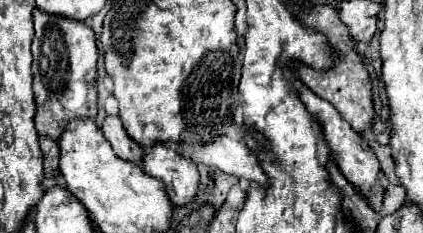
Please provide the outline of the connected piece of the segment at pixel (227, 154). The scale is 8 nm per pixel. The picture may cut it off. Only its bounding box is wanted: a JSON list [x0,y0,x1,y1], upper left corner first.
[179,135,265,185]

